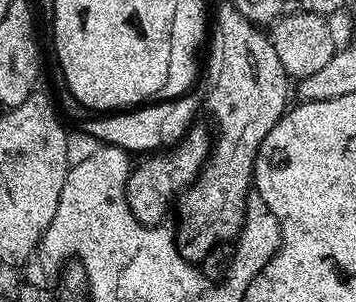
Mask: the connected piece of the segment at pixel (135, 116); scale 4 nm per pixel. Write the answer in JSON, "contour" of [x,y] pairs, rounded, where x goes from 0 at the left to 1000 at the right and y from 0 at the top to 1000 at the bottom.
{"contour":[[[520,315],[250,391],[261,394],[244,397],[228,421],[239,444],[272,460],[281,477],[346,490],[365,507],[430,507],[486,483],[517,457],[545,404],[531,381],[531,328]]]}

